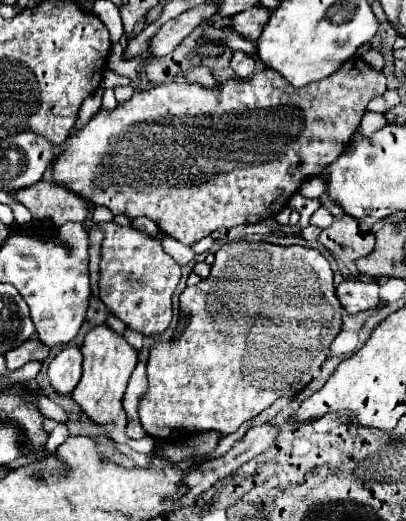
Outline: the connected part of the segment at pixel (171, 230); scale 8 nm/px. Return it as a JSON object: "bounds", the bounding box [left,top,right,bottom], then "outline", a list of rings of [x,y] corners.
{"bounds":[45,59,387,245],"outline":[[[349,59],[337,73],[333,73],[333,75],[329,75],[329,77],[325,77],[325,79],[313,83],[313,85],[305,85],[301,89],[295,89],[293,85],[289,85],[289,81],[285,81],[273,69],[261,69],[249,81],[219,83],[217,89],[205,89],[205,87],[195,85],[195,83],[179,83],[179,81],[167,83],[167,85],[157,85],[153,89],[133,93],[133,97],[129,101],[119,103],[113,111],[105,111],[105,109],[97,111],[89,119],[87,125],[83,125],[81,129],[73,129],[73,133],[65,141],[65,145],[59,147],[57,161],[53,161],[53,169],[49,169],[45,179],[49,179],[51,183],[57,183],[57,185],[69,189],[71,193],[77,193],[79,197],[87,199],[93,205],[107,207],[113,215],[125,215],[129,219],[147,217],[159,227],[159,231],[163,231],[165,235],[173,237],[177,241],[181,241],[183,245],[193,245],[193,243],[201,241],[203,237],[211,235],[213,231],[217,231],[221,227],[235,227],[235,225],[243,225],[243,223],[259,223],[259,221],[263,221],[267,217],[277,215],[287,205],[287,201],[289,201],[289,208],[301,213],[301,225],[309,225],[309,217],[321,207],[321,201],[319,201],[319,197],[317,199],[301,197],[301,194],[299,192],[295,193],[295,191],[301,187],[301,183],[307,177],[319,175],[325,165],[331,165],[335,161],[335,157],[339,157],[343,153],[343,149],[351,141],[355,129],[359,127],[361,117],[367,111],[367,103],[371,99],[383,95],[385,89],[387,89],[385,75],[381,71],[375,71],[373,67],[369,67],[361,59],[359,61],[357,59]]]}

